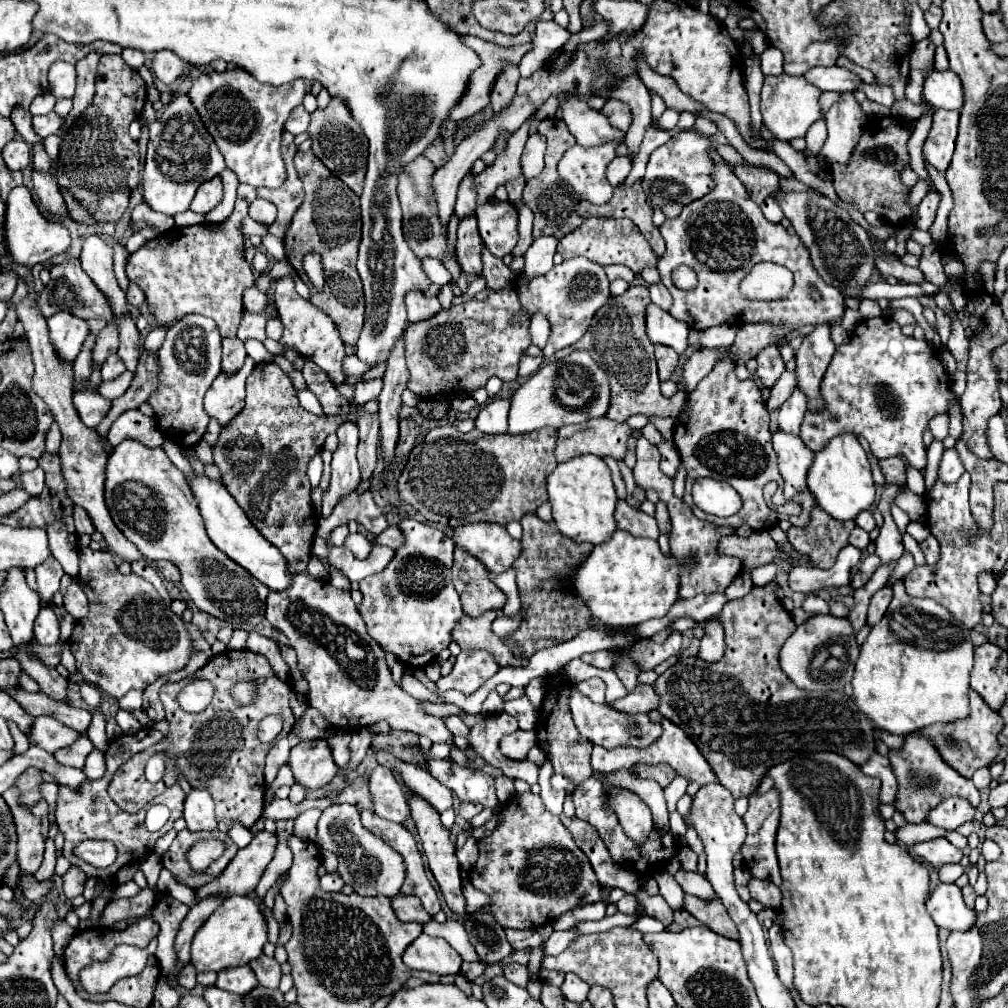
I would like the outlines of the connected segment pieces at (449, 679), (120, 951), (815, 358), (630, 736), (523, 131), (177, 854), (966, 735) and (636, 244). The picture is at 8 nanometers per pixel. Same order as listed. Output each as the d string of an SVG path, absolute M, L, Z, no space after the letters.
M461 650L449 676L437 680L439 690L459 690L465 696L473 694L487 678L499 670L495 658L487 650Z
M154 938L145 949L117 946L107 962L97 962L81 970L83 988L91 994L99 994L107 992L119 978L139 974L147 966L147 957L155 954L157 944L157 938Z
M817 324L809 336L803 338L797 350L797 386L805 390L809 398L809 410L819 410L819 384L831 362L835 344L831 340L831 324Z
M571 684L567 690L569 690L569 708L573 714L575 726L577 726L579 734L593 744L599 744L603 748L615 748L621 744L633 744L637 748L643 748L643 746L651 744L655 740L655 736L659 736L659 732L661 732L659 724L651 722L647 714L625 714L625 712L617 712L611 706L599 706L595 702L591 702L585 694L581 694L575 684Z
M525 122L509 140L505 150L497 156L497 160L487 166L481 174L479 174L479 204L483 200L489 200L497 186L507 184L509 180L515 180L523 174L521 170L521 154L523 154L523 146L527 142L529 136L529 122Z
M185 828L185 830L181 830L177 834L177 838L173 840L173 844L169 846L169 850L161 858L163 866L177 878L177 882L181 882L181 884L185 884L185 886L189 886L193 890L197 890L201 886L213 882L227 868L227 864L233 860L233 856L237 854L237 846L227 838L227 850L225 850L225 854L217 862L213 862L207 872L195 874L193 870L189 870L189 864L185 860L185 852L189 850L189 846L193 846L195 840L199 840L199 836L227 836L227 834L223 834L221 830L191 832L189 828Z
M969 690L969 702L971 702L971 714L967 718L955 720L949 724L931 724L931 726L915 732L919 736L931 740L933 746L937 748L937 752L941 754L943 762L949 764L953 770L957 770L965 778L971 778L977 768L989 766L997 758L997 752L999 752L997 734L1003 728L1001 716L995 710L987 708L987 704L983 704L983 700L977 696L975 690Z
M599 218L585 220L579 230L575 230L575 232L571 232L571 234L567 234L567 236L563 236L559 240L557 252L565 260L571 260L571 258L577 258L577 256L585 256L587 260L597 262L601 266L623 264L623 266L629 266L637 276L641 274L643 268L657 266L657 260L659 260L659 256L649 248L647 238L627 218L623 218L623 220L599 220Z

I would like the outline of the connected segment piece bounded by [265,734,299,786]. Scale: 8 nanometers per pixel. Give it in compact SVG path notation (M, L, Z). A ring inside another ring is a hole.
M289 734L287 738L277 740L277 744L269 750L269 754L267 754L267 766L265 766L265 784L267 786L271 786L271 782L275 780L279 768L283 764L287 764L291 748L297 746L297 744L299 744L299 738L295 734Z

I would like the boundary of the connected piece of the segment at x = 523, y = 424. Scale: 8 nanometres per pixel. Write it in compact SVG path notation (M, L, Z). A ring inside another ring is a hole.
M571 352L563 360L551 360L531 374L511 396L509 434L525 434L545 426L561 428L563 424L581 424L605 416L609 404L607 374L595 364L589 352Z

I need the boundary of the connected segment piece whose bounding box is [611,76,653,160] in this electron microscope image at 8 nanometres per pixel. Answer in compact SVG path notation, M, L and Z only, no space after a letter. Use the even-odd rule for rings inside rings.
M629 76L623 80L623 84L617 86L617 90L613 90L611 98L617 98L617 100L629 104L629 108L631 108L633 122L625 134L625 146L629 148L629 158L633 160L643 142L643 134L653 124L651 94L647 92L647 88L639 76Z

